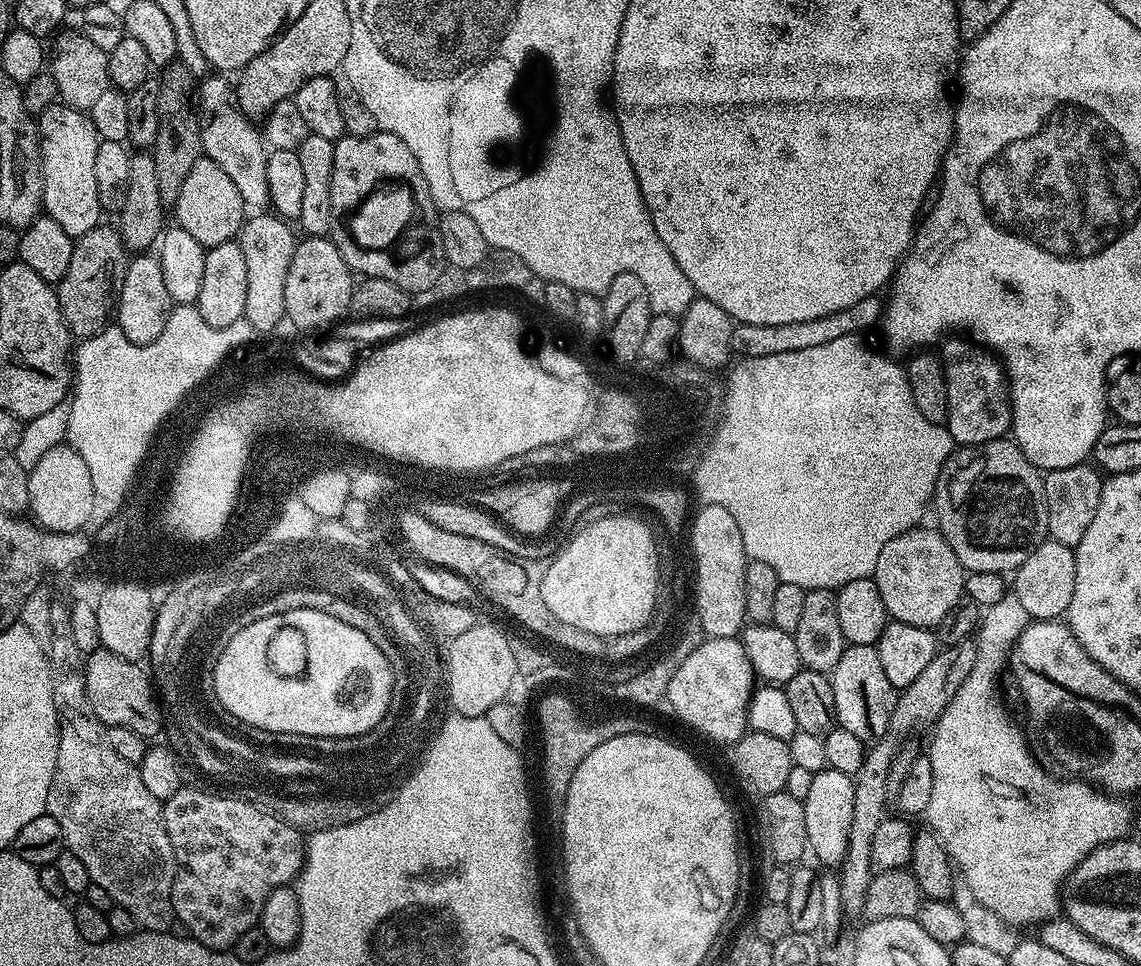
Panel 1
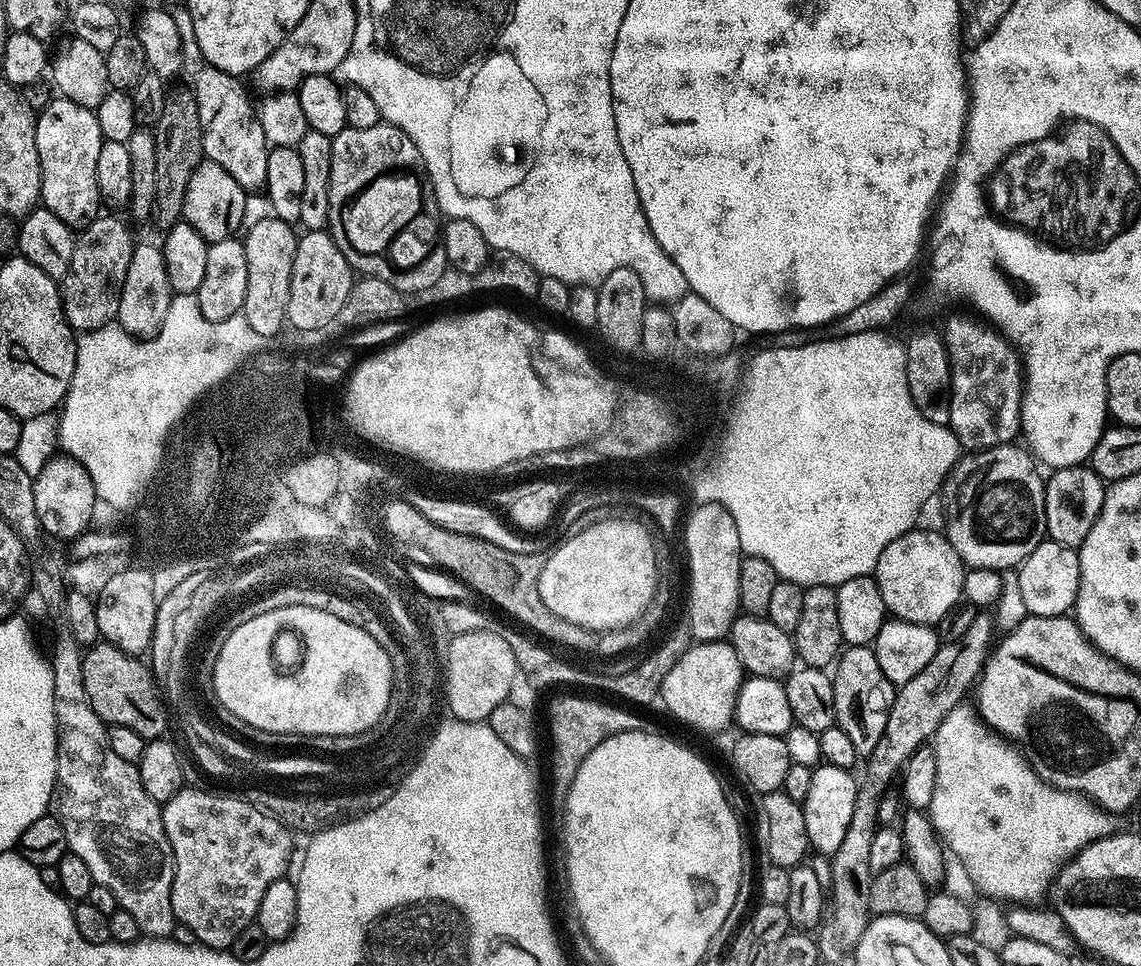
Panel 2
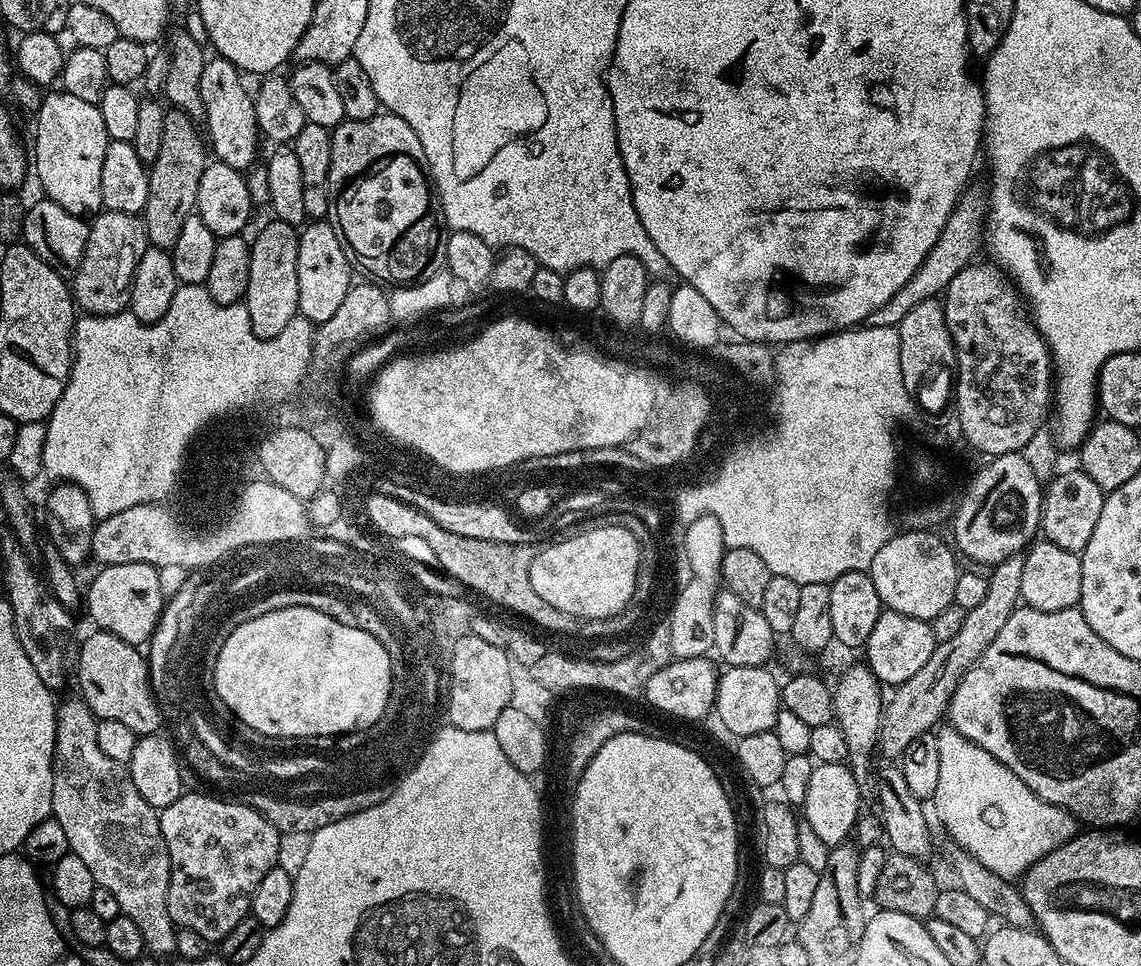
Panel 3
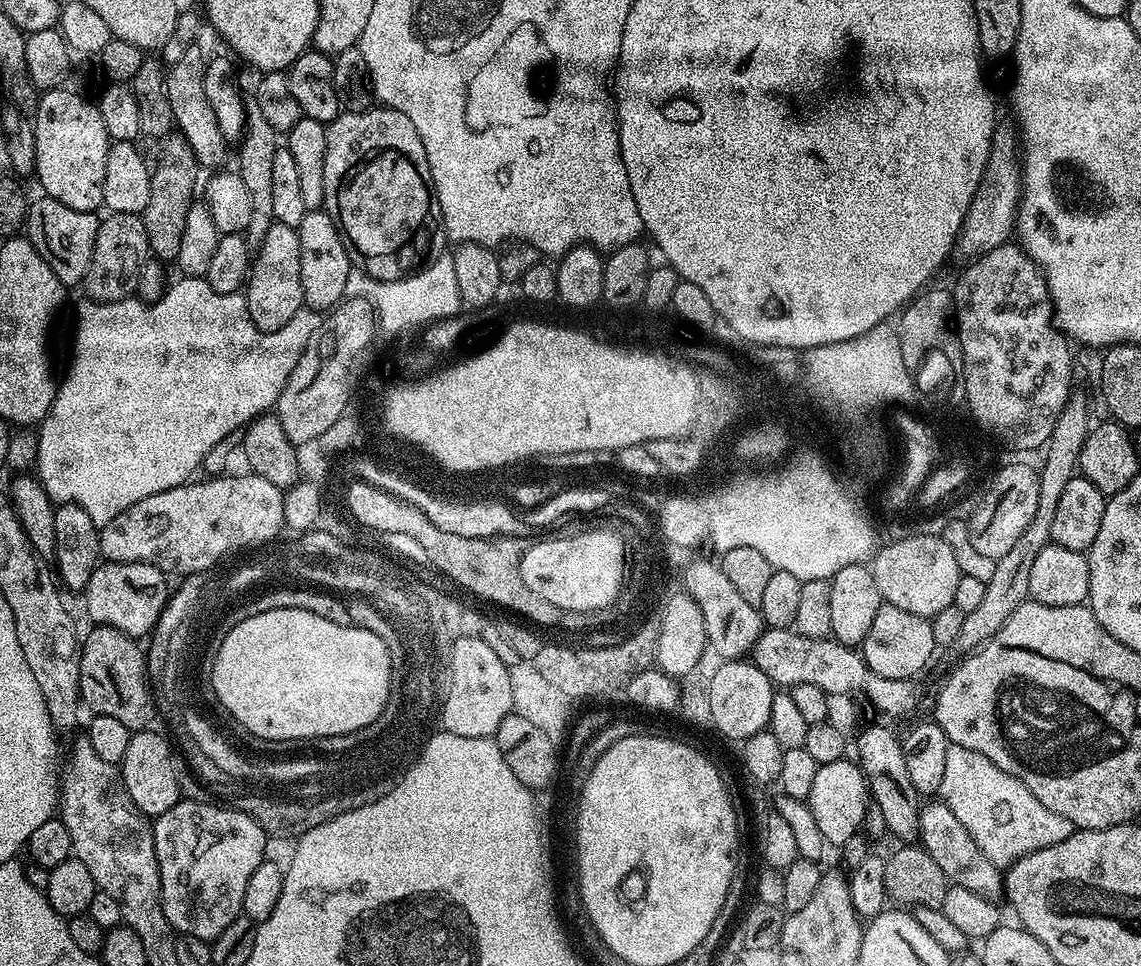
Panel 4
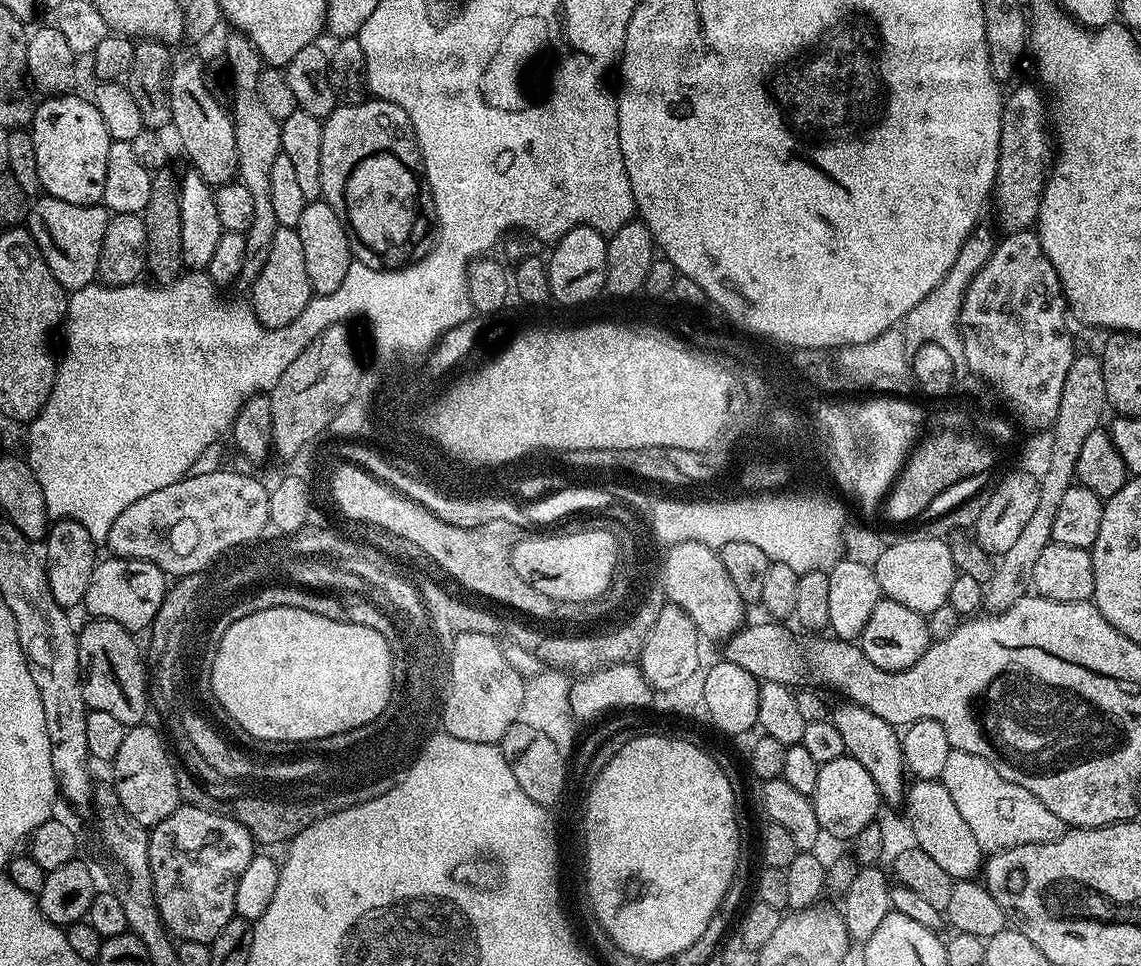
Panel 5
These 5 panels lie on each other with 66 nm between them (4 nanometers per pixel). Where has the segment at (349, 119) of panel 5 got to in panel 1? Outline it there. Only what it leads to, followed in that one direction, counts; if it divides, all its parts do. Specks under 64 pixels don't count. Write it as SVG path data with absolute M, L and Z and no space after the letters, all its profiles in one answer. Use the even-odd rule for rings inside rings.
M378 130L369 136L345 134L335 141L335 145L334 178L330 182L332 210L344 210L356 204L368 190L384 190L384 188L372 188L372 186L386 176L398 176L398 184L404 190L404 198L428 196L428 183L418 166L418 158L414 158L414 150L410 150L410 146L392 132Z

